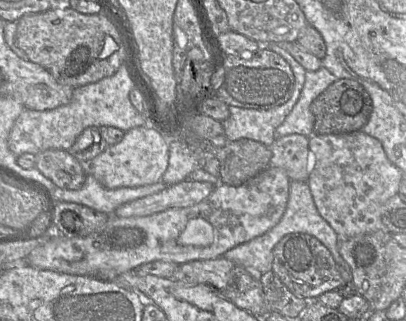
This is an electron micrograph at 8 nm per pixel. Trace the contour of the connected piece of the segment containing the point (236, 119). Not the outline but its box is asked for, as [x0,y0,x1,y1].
[222,42,306,147]

